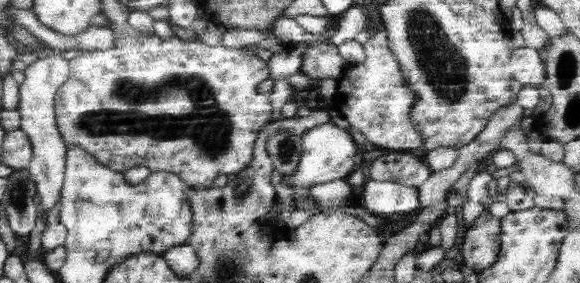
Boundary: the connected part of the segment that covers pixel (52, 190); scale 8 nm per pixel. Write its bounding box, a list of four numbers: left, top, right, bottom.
[17,49,70,215]

